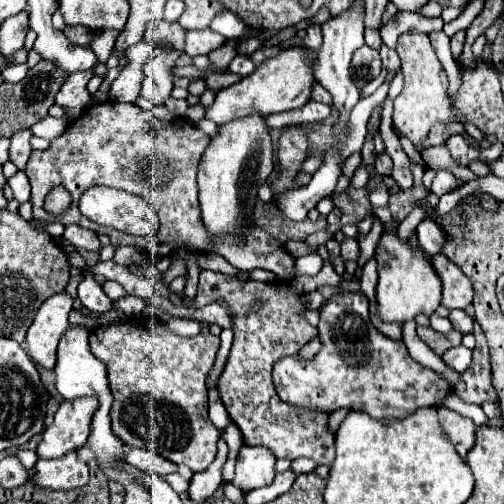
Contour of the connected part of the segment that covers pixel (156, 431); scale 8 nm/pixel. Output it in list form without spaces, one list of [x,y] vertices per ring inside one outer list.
[[[134,317],[120,325],[96,327],[90,333],[90,351],[108,369],[110,391],[114,395],[114,405],[110,411],[114,435],[128,447],[146,447],[176,465],[186,465],[194,473],[204,471],[216,457],[216,441],[220,431],[208,417],[208,395],[206,395],[206,375],[210,373],[216,351],[220,347],[220,337],[212,333],[200,333],[196,337],[180,337],[168,331],[158,317]]]

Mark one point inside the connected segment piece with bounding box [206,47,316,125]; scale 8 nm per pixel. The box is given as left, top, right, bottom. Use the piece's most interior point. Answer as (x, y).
(284, 82)

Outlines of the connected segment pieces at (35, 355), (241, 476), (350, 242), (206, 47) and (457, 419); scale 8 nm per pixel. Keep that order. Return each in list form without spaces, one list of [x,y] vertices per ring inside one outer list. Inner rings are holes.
[[[56,293],[38,309],[28,335],[28,355],[42,367],[52,369],[56,365],[56,347],[64,331],[68,329],[68,313],[72,311],[72,297],[68,293]]]
[[[242,445],[238,459],[236,459],[236,477],[234,485],[240,487],[244,493],[270,485],[276,477],[276,457],[266,447],[250,447]]]
[[[344,239],[342,241],[342,259],[344,261],[356,261],[358,255],[360,255],[360,247],[358,247],[358,241],[356,239]]]
[[[210,29],[204,31],[188,31],[186,33],[186,55],[196,57],[196,55],[208,55],[210,51],[222,47],[228,39],[220,33],[214,33]]]
[[[438,409],[440,415],[440,423],[446,431],[446,435],[450,437],[450,441],[454,443],[456,451],[460,457],[466,457],[466,453],[472,449],[474,439],[476,439],[476,425],[472,423],[472,419],[450,411],[450,409]]]

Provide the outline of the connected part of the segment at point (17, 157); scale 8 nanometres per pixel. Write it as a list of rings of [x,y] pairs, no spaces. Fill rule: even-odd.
[[[22,129],[22,131],[18,131],[18,133],[12,135],[10,161],[14,161],[18,169],[24,169],[26,167],[26,161],[30,159],[30,153],[32,153],[30,137],[32,137],[32,131],[30,129]]]

